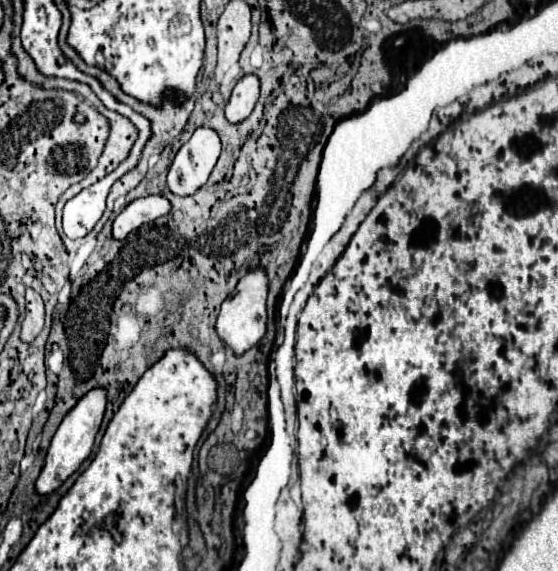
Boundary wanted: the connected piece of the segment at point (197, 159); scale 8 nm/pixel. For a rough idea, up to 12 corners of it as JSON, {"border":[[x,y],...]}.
{"border":[[198,127],[178,149],[168,189],[194,195],[220,155],[220,137]]}

